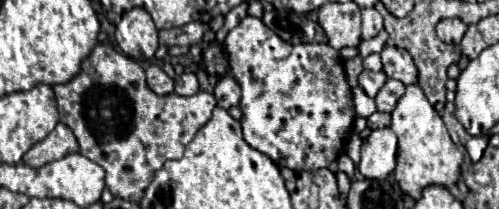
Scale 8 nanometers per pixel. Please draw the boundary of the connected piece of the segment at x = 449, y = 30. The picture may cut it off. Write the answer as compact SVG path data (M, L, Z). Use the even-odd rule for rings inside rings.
M442 19L438 23L438 27L436 27L436 33L444 43L458 45L462 41L466 29L468 29L468 25L464 21L460 21L460 19Z

